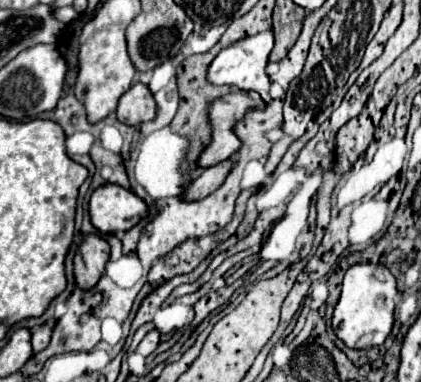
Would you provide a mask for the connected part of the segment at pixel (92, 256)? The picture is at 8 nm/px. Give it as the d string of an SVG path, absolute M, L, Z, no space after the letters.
M89 234L79 244L79 254L83 258L83 266L75 266L75 282L81 290L89 290L105 272L105 264L109 260L109 244L103 236Z

